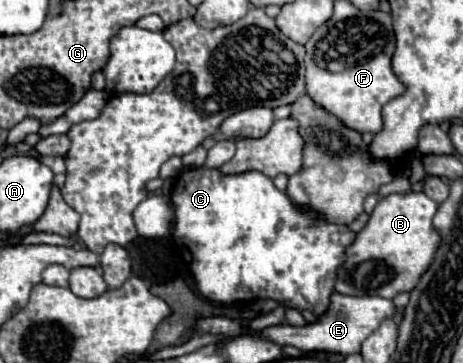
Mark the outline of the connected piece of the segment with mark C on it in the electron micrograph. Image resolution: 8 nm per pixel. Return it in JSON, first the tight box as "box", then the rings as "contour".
{"box":[172,168,354,314],"contour":[[[190,168],[184,170],[174,186],[172,192],[172,206],[174,206],[174,214],[176,214],[176,224],[174,224],[174,232],[172,238],[176,242],[176,246],[186,246],[190,250],[190,270],[194,274],[194,282],[196,288],[200,290],[202,296],[206,296],[212,302],[222,302],[222,304],[230,304],[240,300],[240,296],[246,292],[246,296],[256,296],[256,298],[274,298],[286,306],[292,306],[296,310],[310,310],[312,314],[324,314],[330,302],[330,294],[334,292],[334,278],[336,278],[336,270],[338,266],[344,262],[344,250],[346,246],[354,240],[354,232],[348,230],[348,226],[336,226],[336,224],[328,224],[320,218],[316,218],[312,212],[308,210],[298,210],[284,192],[276,190],[276,186],[272,184],[272,180],[260,172],[244,172],[244,174],[222,174],[218,168]]]}

